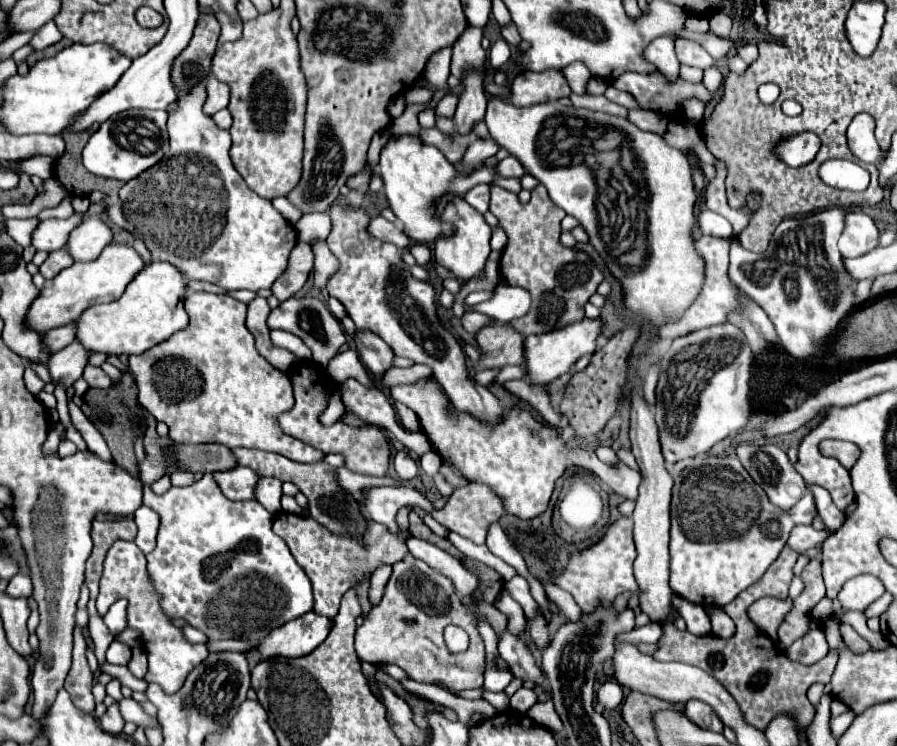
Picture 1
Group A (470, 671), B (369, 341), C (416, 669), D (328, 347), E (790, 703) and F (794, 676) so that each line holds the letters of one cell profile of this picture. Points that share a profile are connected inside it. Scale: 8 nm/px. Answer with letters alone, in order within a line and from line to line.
A C
B
D
E F

